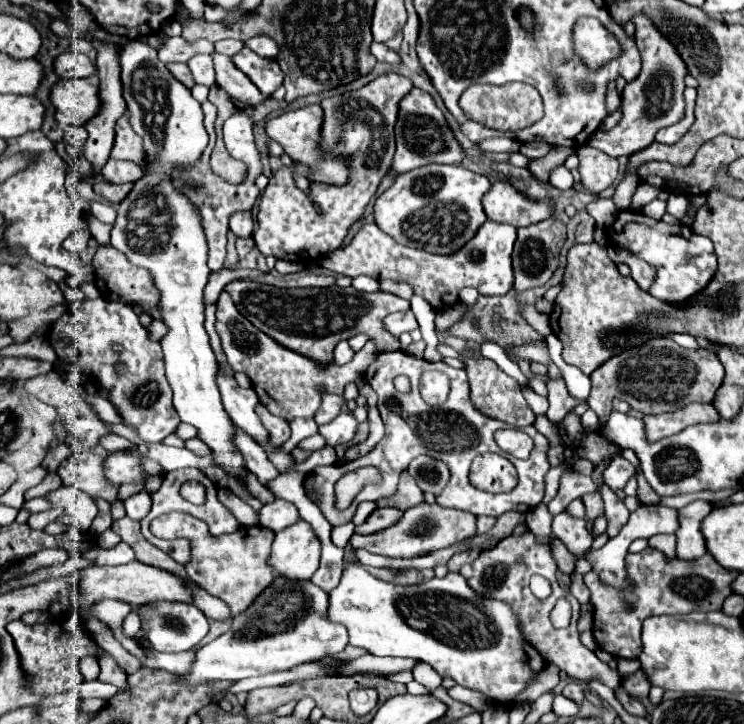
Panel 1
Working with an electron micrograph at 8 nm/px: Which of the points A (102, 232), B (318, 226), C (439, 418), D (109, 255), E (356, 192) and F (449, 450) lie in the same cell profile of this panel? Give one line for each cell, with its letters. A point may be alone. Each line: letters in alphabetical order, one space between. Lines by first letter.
A
B E
C F
D

